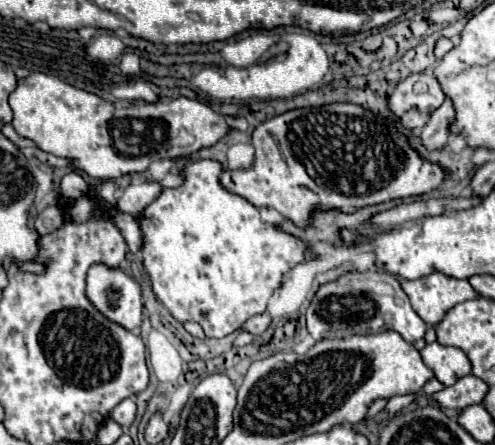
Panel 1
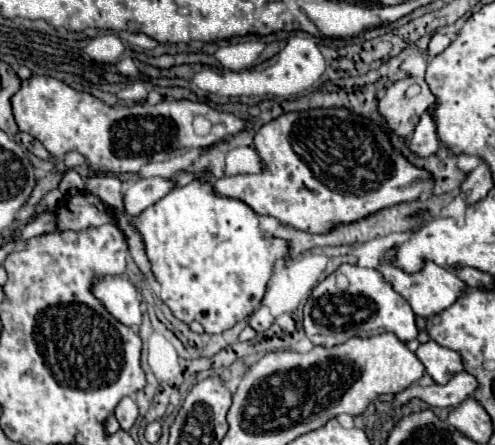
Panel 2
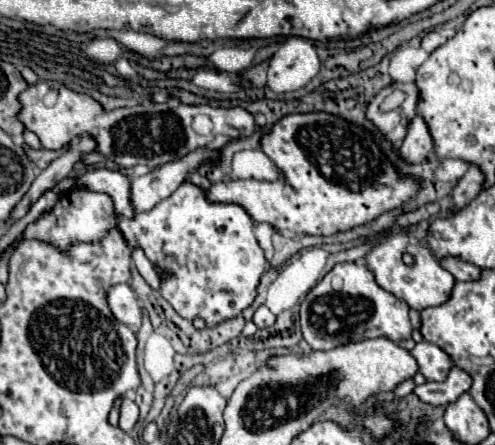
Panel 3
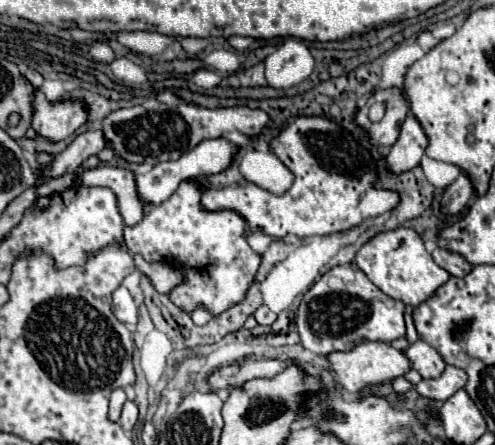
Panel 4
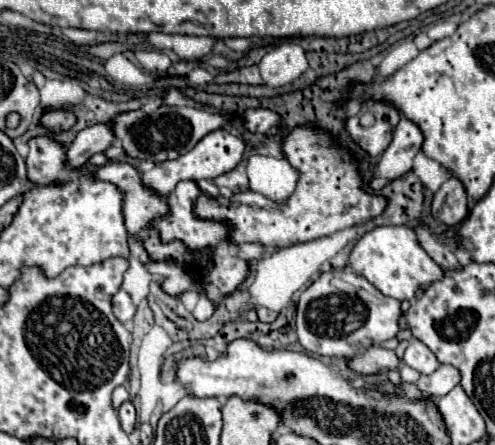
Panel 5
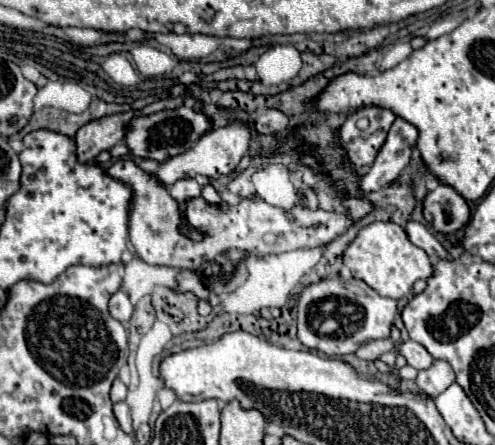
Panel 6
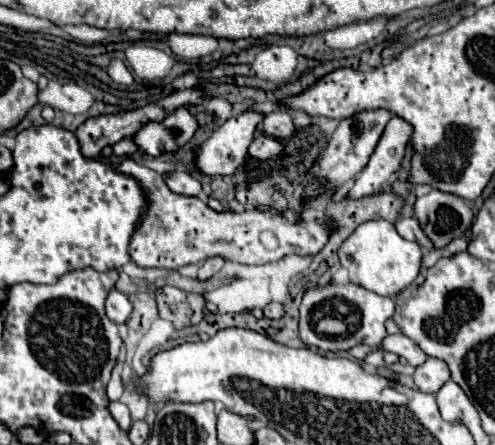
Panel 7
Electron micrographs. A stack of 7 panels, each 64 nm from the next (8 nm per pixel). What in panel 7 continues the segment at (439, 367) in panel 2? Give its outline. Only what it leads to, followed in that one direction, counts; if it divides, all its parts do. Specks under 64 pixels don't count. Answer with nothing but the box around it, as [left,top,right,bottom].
[382,334,428,366]

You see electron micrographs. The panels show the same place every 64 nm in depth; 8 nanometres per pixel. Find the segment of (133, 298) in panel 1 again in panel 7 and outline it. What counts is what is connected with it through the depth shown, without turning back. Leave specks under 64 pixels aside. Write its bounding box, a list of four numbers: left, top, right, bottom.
[106,290,132,324]

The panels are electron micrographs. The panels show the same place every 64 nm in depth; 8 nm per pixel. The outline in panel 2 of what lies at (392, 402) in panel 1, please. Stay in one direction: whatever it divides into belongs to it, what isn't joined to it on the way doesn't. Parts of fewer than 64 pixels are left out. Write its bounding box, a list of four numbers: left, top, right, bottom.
[394,372,476,408]

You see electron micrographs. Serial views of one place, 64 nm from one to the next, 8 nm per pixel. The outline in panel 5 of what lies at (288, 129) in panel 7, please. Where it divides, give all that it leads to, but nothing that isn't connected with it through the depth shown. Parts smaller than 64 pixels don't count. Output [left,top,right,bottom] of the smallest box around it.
[242,108,280,134]

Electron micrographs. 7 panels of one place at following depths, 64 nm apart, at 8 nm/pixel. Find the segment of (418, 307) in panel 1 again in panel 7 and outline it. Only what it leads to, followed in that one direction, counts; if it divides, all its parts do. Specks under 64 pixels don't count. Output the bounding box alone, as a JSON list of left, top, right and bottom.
[338,220,422,296]

